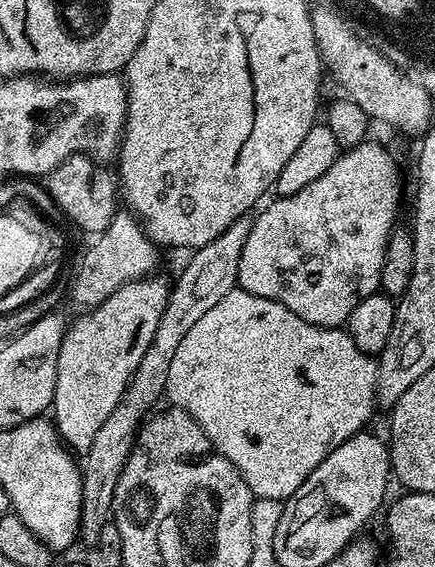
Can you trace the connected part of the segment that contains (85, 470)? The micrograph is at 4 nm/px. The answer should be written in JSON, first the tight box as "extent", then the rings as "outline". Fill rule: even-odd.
{"extent":[79,216,252,544],"outline":[[[246,216],[235,220],[235,224],[231,224],[227,232],[215,236],[211,244],[203,244],[192,251],[188,255],[189,263],[182,268],[177,283],[175,281],[172,283],[167,308],[163,308],[159,328],[155,328],[155,336],[151,344],[147,344],[147,352],[143,352],[143,360],[139,360],[139,368],[135,368],[131,380],[125,386],[123,396],[115,404],[115,412],[111,412],[111,416],[103,420],[102,427],[95,434],[94,443],[80,463],[81,532],[79,538],[82,543],[85,541],[97,544],[100,540],[100,532],[111,522],[115,484],[119,484],[119,476],[131,456],[138,430],[158,405],[156,402],[166,397],[167,371],[171,369],[171,360],[179,348],[179,343],[183,340],[183,336],[187,336],[187,331],[202,318],[203,312],[219,304],[219,300],[223,300],[223,296],[227,296],[227,292],[231,292],[237,286],[239,256],[243,256],[243,246],[247,244],[247,236],[251,236],[252,227],[252,217]]]}

